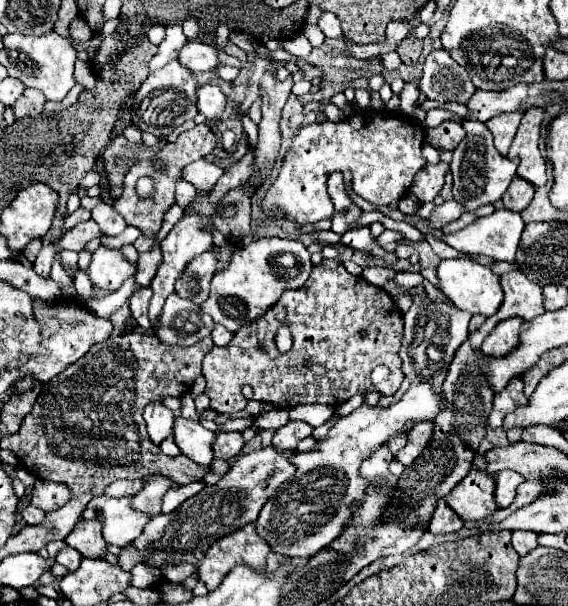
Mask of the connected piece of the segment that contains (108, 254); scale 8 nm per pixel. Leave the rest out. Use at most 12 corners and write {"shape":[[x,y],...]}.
{"shape":[[99,247],[87,269],[93,285],[115,291],[137,267],[121,249]]}

